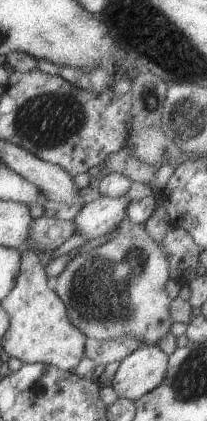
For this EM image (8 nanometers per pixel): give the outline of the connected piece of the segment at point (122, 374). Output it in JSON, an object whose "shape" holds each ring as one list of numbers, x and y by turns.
{"shape":[[144,344,120,361,111,387,119,397,135,402,165,381,168,364,169,357,159,347]]}

